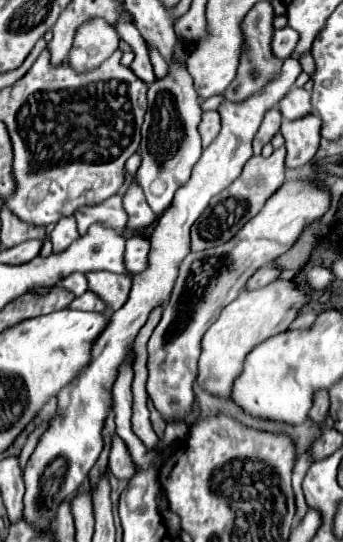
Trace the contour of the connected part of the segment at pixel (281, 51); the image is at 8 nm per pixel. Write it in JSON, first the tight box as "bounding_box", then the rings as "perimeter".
{"bounding_box":[272,27,298,57],"perimeter":[[[284,27],[284,29],[278,29],[274,33],[274,39],[272,39],[272,51],[276,57],[290,57],[294,47],[298,43],[298,31],[296,29],[290,29],[290,27]]]}

